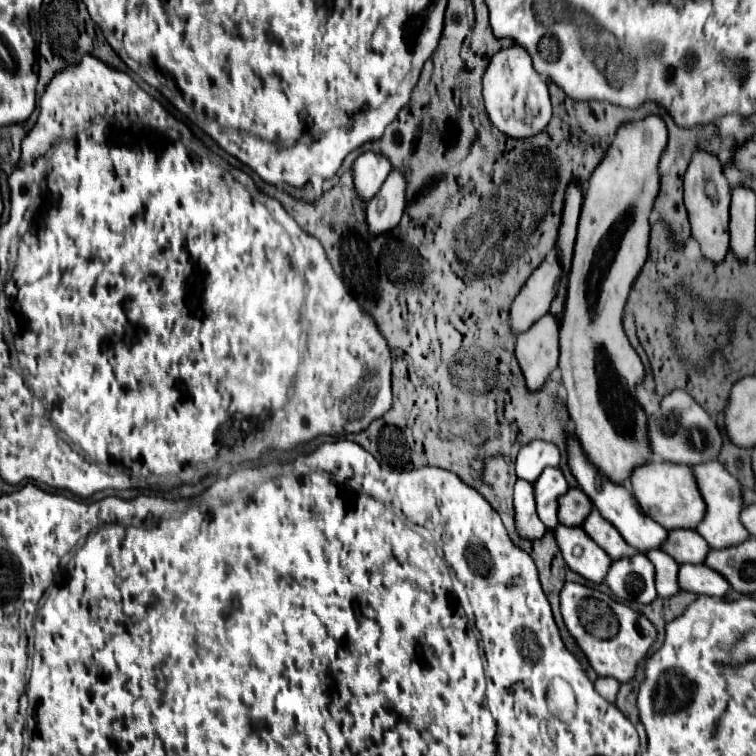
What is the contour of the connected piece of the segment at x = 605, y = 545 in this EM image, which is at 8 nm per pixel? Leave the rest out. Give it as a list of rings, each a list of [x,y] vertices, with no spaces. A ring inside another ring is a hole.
[[[595,508],[585,518],[583,530],[587,532],[589,538],[593,538],[609,554],[611,560],[631,558],[631,556],[637,554],[637,550],[633,546],[627,546],[627,542],[623,542],[621,534],[615,530],[615,526],[607,524],[607,520],[603,520],[601,514]]]

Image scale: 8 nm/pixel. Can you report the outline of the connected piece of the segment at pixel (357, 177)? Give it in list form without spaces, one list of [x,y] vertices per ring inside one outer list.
[[[367,152],[361,154],[353,164],[353,184],[357,190],[357,196],[363,204],[367,204],[385,182],[387,174],[391,172],[391,164],[385,156]]]

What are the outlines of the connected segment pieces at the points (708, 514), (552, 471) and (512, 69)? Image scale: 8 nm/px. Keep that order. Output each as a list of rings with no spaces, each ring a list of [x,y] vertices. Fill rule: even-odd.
[[[703,462],[699,466],[693,466],[695,470],[695,482],[699,486],[699,492],[703,494],[703,502],[707,506],[703,522],[695,528],[709,544],[709,548],[725,548],[725,546],[735,546],[743,540],[749,538],[749,532],[743,528],[739,522],[739,512],[741,512],[741,484],[725,470],[723,464],[715,462]]]
[[[547,468],[533,484],[535,490],[535,504],[541,522],[555,530],[557,526],[557,498],[569,490],[567,480],[559,468]]]
[[[517,44],[499,50],[491,58],[483,74],[483,100],[493,126],[509,138],[531,138],[539,134],[551,120],[551,100],[547,92],[547,82],[531,66],[527,50]]]

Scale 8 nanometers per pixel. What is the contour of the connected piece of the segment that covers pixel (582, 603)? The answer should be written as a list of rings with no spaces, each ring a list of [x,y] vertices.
[[[565,582],[559,594],[563,622],[569,634],[575,638],[591,668],[597,676],[611,676],[619,682],[629,682],[635,674],[637,664],[647,656],[649,648],[657,640],[653,624],[639,612],[625,604],[611,600],[609,596],[575,582]]]

